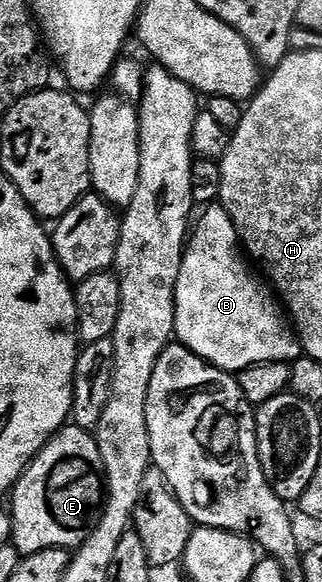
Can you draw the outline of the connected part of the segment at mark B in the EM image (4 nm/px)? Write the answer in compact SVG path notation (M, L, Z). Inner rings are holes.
M209 205L202 211L205 212L202 213L201 220L198 223L196 220L188 236L185 256L179 269L179 281L175 293L176 338L187 350L194 351L212 367L220 367L222 371L230 373L239 373L260 363L292 364L303 354L301 341L290 332L290 336L285 332L287 319L278 296L260 278L257 280L253 276L254 268L243 254L243 244L238 239L235 225L225 212L225 208L220 205Z

